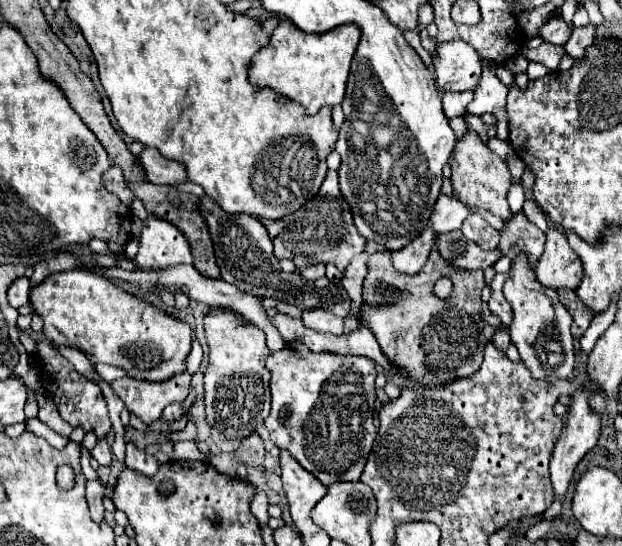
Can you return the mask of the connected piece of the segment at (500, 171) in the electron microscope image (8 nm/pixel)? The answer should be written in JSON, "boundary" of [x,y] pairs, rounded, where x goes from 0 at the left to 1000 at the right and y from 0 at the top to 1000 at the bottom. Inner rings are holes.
{"boundary":[[[754,238],[741,256],[735,256],[728,275],[728,297],[725,297],[725,330],[728,330],[728,352],[732,359],[754,381],[777,381],[805,403],[815,407],[822,399],[822,385],[815,374],[815,352],[822,341],[822,315],[812,293],[805,293],[796,278],[789,278],[770,253],[767,242]]]}

